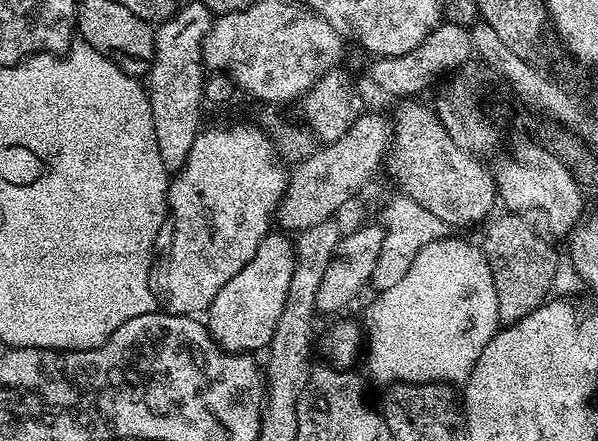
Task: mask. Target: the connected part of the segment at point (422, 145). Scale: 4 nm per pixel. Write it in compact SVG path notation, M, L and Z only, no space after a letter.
M415 102L400 103L403 105L399 113L393 116L393 143L389 149L391 172L403 187L402 195L420 203L452 229L482 225L492 215L491 207L497 204L492 169L449 138L449 130L439 121L434 107L411 103Z

